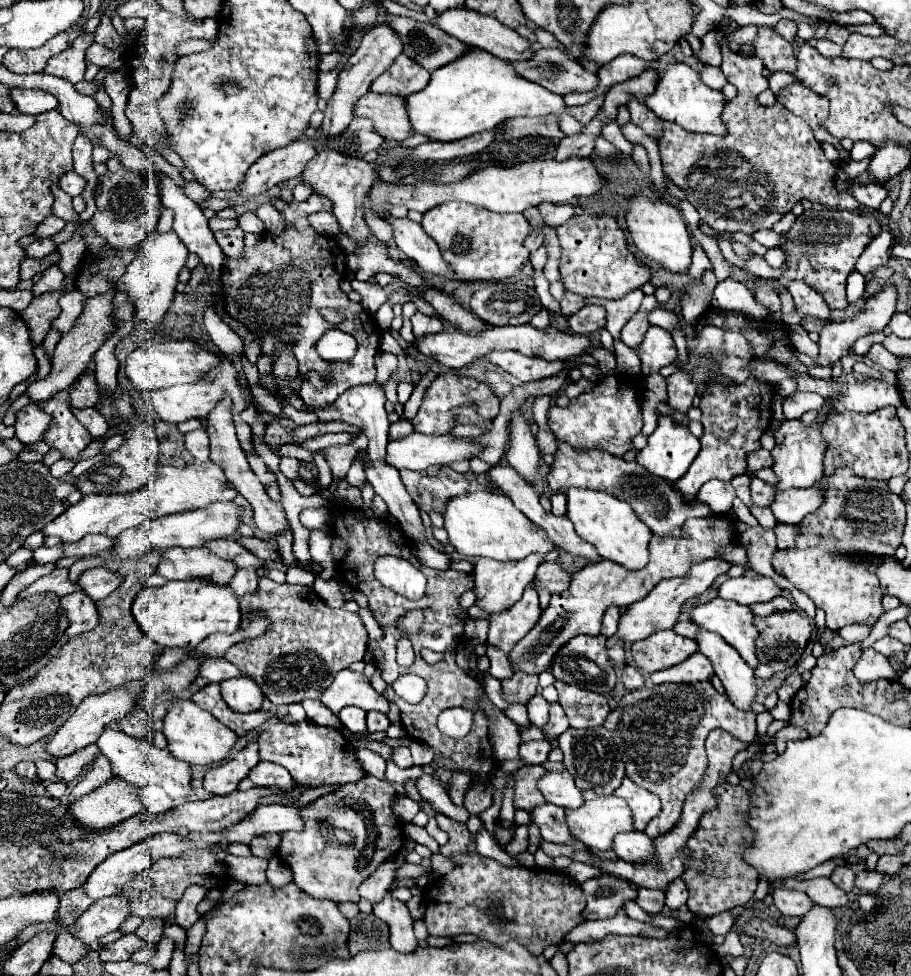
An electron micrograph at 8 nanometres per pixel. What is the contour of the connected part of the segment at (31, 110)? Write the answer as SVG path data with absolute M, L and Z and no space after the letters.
M9 88L11 100L15 100L15 108L23 114L41 114L59 106L57 98L49 92L29 90L29 88Z

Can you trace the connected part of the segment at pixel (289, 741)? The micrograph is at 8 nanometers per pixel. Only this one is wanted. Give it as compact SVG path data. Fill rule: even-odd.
M311 720L299 724L285 724L285 722L269 724L259 734L259 758L287 768L299 786L311 788L335 786L345 782L357 782L365 776L365 770L357 760L353 744L339 730L319 726Z

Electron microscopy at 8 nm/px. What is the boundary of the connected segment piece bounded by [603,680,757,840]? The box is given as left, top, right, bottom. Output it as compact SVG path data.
M707 680L695 684L647 686L627 692L619 700L603 726L615 736L615 744L619 744L623 752L627 776L635 784L657 794L663 802L661 814L645 828L645 834L651 840L663 836L663 832L669 832L679 822L685 798L699 786L699 780L703 780L707 770L705 738L709 730L743 730L743 742L753 744L757 738L753 724L755 714L735 708L731 700L717 692Z

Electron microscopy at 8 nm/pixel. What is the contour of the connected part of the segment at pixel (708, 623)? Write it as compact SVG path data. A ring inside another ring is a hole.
M715 598L707 604L689 608L691 620L709 632L719 634L727 644L731 644L741 658L755 668L759 664L755 656L757 628L753 626L753 614L749 606Z

